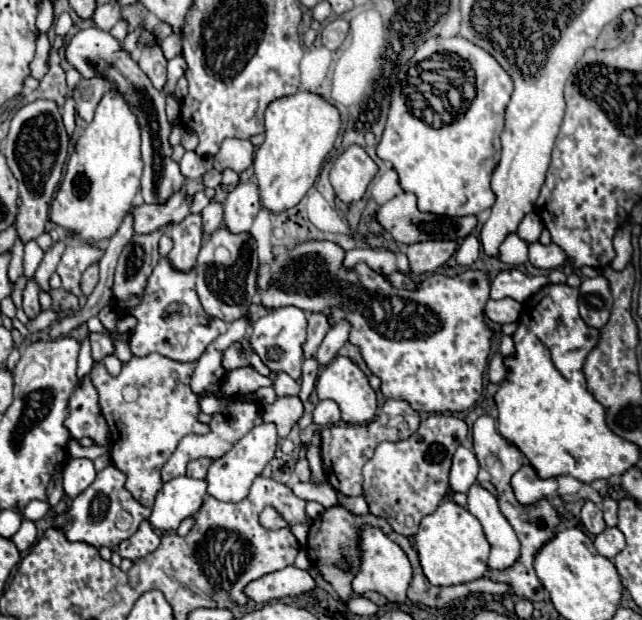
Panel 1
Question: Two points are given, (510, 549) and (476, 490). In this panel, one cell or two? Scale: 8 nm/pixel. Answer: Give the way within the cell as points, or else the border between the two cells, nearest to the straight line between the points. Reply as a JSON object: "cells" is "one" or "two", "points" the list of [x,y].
{"cells":"one","points":[[495,517]]}

